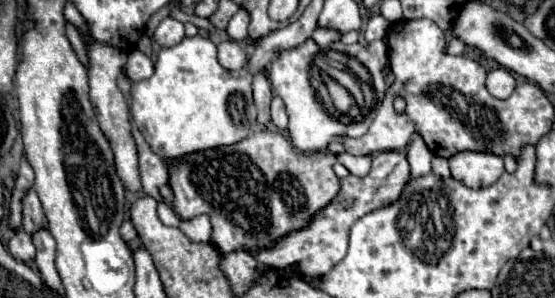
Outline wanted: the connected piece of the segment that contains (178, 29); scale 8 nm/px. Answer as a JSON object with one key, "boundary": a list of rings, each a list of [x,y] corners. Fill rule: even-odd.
{"boundary":[[[165,18],[161,20],[161,24],[157,26],[153,40],[159,46],[175,46],[177,42],[181,42],[185,38],[185,28],[181,22],[173,20],[173,18]]]}

